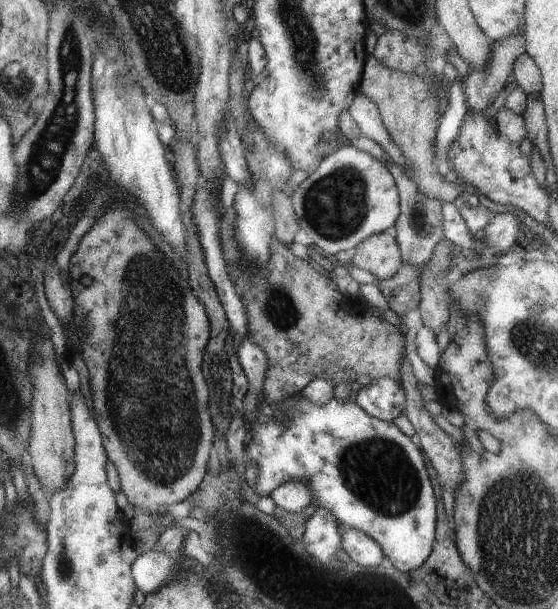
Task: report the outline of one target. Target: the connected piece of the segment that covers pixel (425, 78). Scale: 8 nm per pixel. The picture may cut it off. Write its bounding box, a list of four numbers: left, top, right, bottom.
[359,54,463,203]

